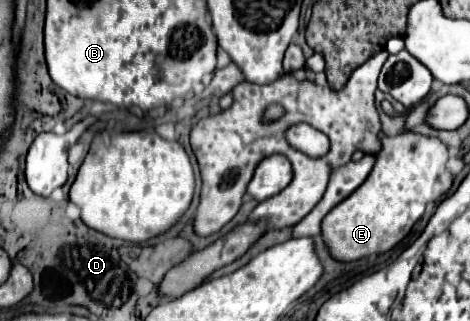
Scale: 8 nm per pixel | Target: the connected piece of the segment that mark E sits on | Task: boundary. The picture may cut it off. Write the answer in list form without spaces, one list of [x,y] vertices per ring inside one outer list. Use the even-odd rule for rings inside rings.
[[[401,133],[395,137],[379,135],[381,149],[375,153],[375,167],[365,183],[345,201],[341,201],[321,223],[323,241],[335,261],[349,263],[373,253],[385,253],[395,247],[425,213],[429,201],[441,199],[453,177],[447,169],[449,149],[437,137]]]

